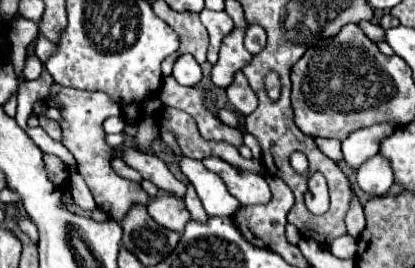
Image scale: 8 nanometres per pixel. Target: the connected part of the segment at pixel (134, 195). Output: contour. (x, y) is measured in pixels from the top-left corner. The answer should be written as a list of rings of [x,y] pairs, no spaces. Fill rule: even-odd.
[[[58,84],[52,86],[50,96],[58,106],[62,106],[62,110],[60,110],[60,114],[62,114],[60,126],[64,132],[62,144],[74,154],[74,158],[78,162],[78,172],[86,180],[98,208],[102,212],[106,212],[110,218],[114,218],[116,222],[122,222],[132,206],[148,204],[150,196],[142,190],[142,186],[138,182],[130,182],[130,180],[120,178],[110,166],[112,148],[104,142],[102,122],[110,116],[122,116],[122,108],[118,106],[118,102],[114,102],[108,94],[102,94],[102,92],[74,90],[74,88],[58,86]]]

